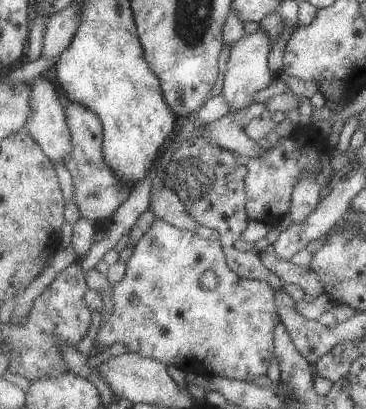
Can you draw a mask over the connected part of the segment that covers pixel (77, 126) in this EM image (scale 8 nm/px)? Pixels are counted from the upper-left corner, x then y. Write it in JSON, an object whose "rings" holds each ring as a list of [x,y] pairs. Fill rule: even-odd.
{"rings":[[[71,102],[65,109],[68,127],[72,131],[72,143],[74,143],[74,149],[66,157],[65,165],[74,178],[76,191],[73,201],[81,217],[88,218],[92,223],[96,223],[96,227],[100,227],[108,217],[112,218],[116,214],[123,203],[126,203],[134,189],[134,184],[123,182],[116,175],[116,171],[106,163],[103,153],[105,128],[98,115],[78,103]]]}

